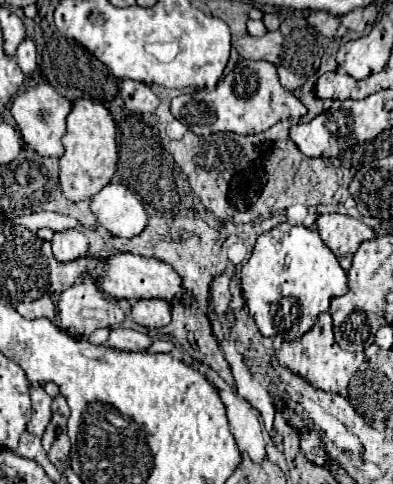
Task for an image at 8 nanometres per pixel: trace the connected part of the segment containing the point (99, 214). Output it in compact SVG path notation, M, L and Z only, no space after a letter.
M106 185L90 199L96 221L116 237L136 237L148 221L142 203L124 185Z

